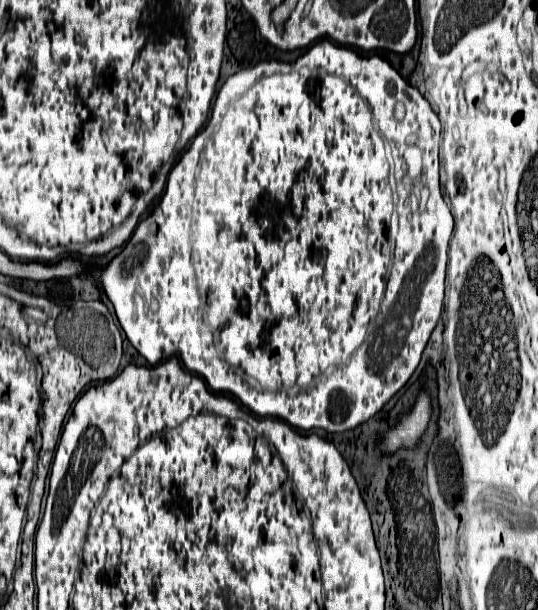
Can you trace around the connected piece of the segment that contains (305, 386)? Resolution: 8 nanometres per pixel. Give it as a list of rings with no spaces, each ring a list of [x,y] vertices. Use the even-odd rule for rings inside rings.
[[[330,40],[314,44],[294,62],[266,60],[240,69],[225,81],[214,103],[208,123],[172,168],[164,194],[150,218],[142,220],[124,250],[104,270],[94,270],[92,276],[102,282],[128,340],[150,364],[178,356],[186,368],[202,376],[212,390],[232,394],[258,416],[280,418],[302,430],[352,430],[380,412],[382,406],[408,382],[420,362],[432,330],[442,316],[452,278],[452,274],[448,274],[448,260],[450,240],[454,236],[454,216],[450,200],[442,198],[438,182],[440,120],[432,112],[426,98],[386,60],[380,56],[360,56],[354,50],[338,46]],[[400,162],[402,184],[412,184],[412,198],[420,198],[420,206],[424,206],[422,212],[416,210],[408,220],[402,220],[402,216],[398,218],[396,212],[396,170]]]

